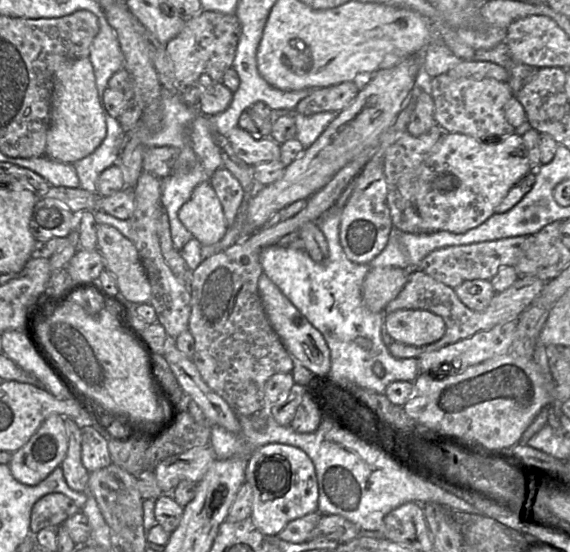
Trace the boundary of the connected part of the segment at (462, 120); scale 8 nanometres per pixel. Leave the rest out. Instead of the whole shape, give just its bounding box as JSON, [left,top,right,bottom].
[426,73,515,141]

